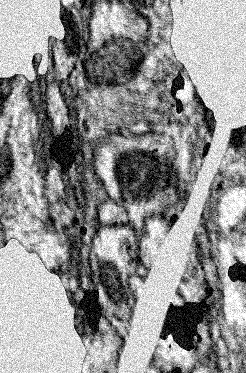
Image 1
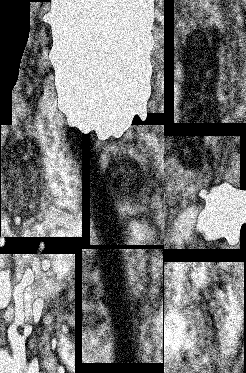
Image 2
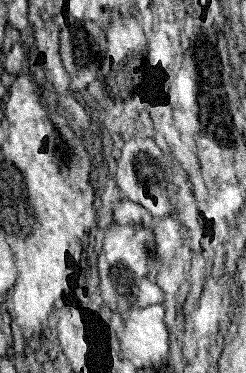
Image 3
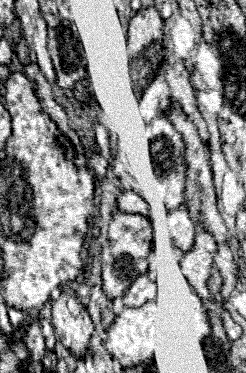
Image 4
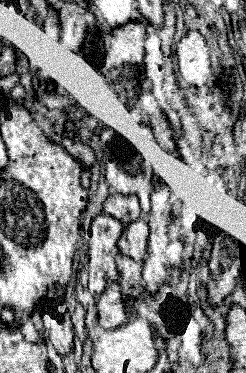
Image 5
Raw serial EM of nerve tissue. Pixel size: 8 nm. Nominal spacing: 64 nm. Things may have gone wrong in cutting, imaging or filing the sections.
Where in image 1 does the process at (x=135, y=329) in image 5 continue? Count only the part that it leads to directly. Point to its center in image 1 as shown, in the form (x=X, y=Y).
(x=176, y=355)

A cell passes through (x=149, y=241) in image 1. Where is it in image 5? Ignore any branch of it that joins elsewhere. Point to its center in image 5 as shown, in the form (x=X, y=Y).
(x=134, y=243)

